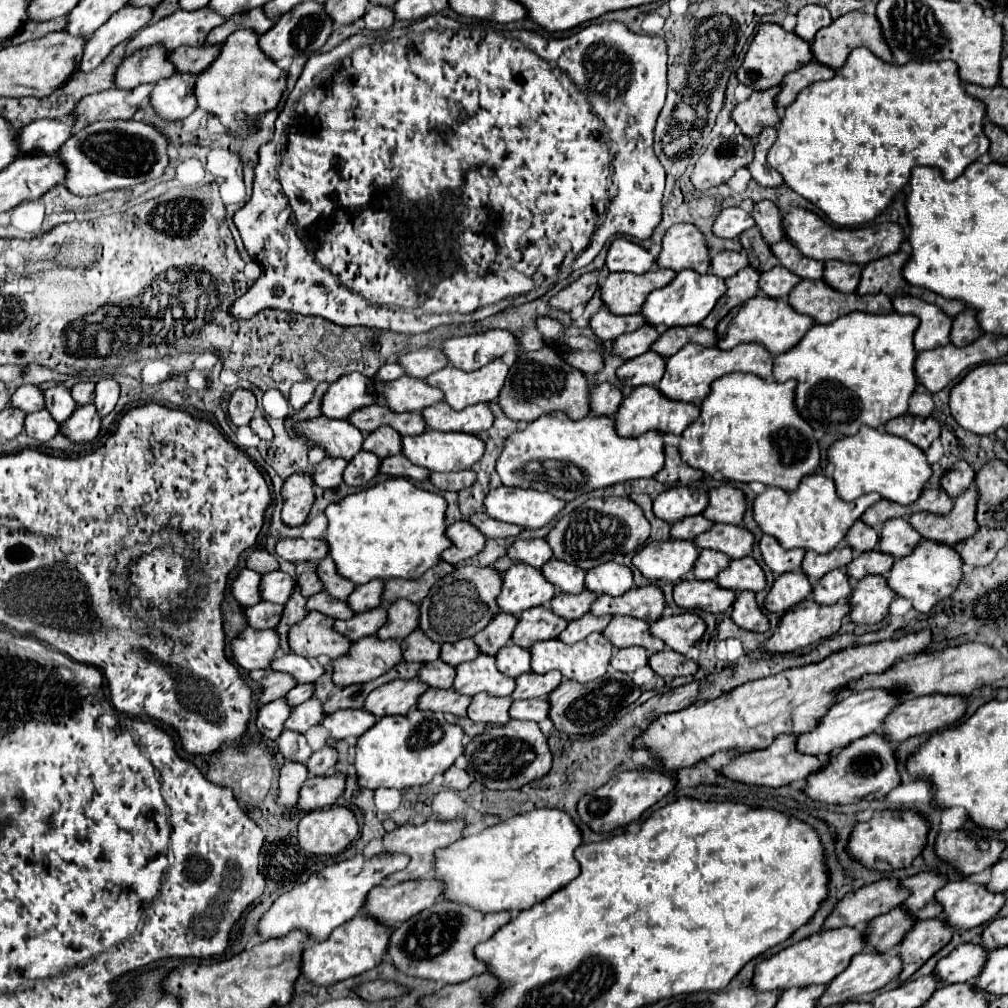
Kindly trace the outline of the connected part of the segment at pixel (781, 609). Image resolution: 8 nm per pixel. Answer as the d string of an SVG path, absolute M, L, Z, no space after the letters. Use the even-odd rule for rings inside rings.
M800 571L784 573L772 583L772 587L764 599L764 607L770 613L782 615L796 603L804 601L810 595L810 591L812 591L812 585L810 585L810 581L806 581L806 575L802 575Z

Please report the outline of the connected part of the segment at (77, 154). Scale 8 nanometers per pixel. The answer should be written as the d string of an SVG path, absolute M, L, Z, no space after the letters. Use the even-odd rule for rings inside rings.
M96 121L76 131L58 151L66 163L66 185L76 195L98 195L158 179L168 165L168 137L144 121Z

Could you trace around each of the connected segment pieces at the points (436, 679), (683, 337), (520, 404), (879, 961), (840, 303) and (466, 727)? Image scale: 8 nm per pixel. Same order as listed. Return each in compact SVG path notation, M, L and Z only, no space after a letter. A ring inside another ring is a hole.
M436 659L422 665L422 669L418 671L418 679L434 689L450 689L454 683L454 667L442 663L442 659Z
M672 327L658 337L658 341L650 347L650 351L668 359L676 351L680 351L686 343L698 343L704 347L716 347L716 333L704 327Z
M542 347L540 351L520 355L514 361L500 391L500 407L506 417L518 423L530 423L540 415L554 411L562 411L570 419L578 421L590 415L588 395L590 387L586 377L580 371L574 371L574 367L570 367L568 363L562 363L562 357L558 357L550 347Z
M862 951L856 955L846 971L842 971L830 985L820 1005L840 1005L864 993L878 991L896 981L902 973L902 959L898 953Z
M802 279L788 297L788 303L794 311L812 317L816 323L832 323L834 319L848 315L852 311L862 311L862 313L874 313L874 315L882 315L882 313L890 313L892 311L892 301L886 295L856 295L856 293L846 293L842 295L840 291L834 291L832 287L826 287L826 283L822 281L810 281L810 279Z
M462 717L462 719L454 719L452 723L454 723L454 725L460 725L462 731L464 731L468 737L476 737L476 735L480 735L480 733L484 731L484 727L486 727L486 725L482 725L482 723L474 723L474 721L466 719L466 717Z

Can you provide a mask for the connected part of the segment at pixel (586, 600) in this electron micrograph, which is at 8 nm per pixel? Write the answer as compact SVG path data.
M582 591L582 593L576 593L576 595L558 593L550 601L550 609L566 621L574 621L574 619L580 619L584 613L588 613L590 603L594 599L596 599L596 595L590 595L590 591Z

